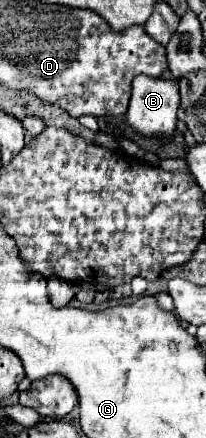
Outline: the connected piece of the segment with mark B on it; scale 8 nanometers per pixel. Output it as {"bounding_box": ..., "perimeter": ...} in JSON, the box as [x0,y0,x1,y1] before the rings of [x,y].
{"bounding_box":[127,75,179,135],"perimeter":[[[137,75],[133,79],[127,121],[135,131],[143,135],[171,135],[177,123],[177,109],[179,109],[179,85],[175,79],[147,75]]]}

